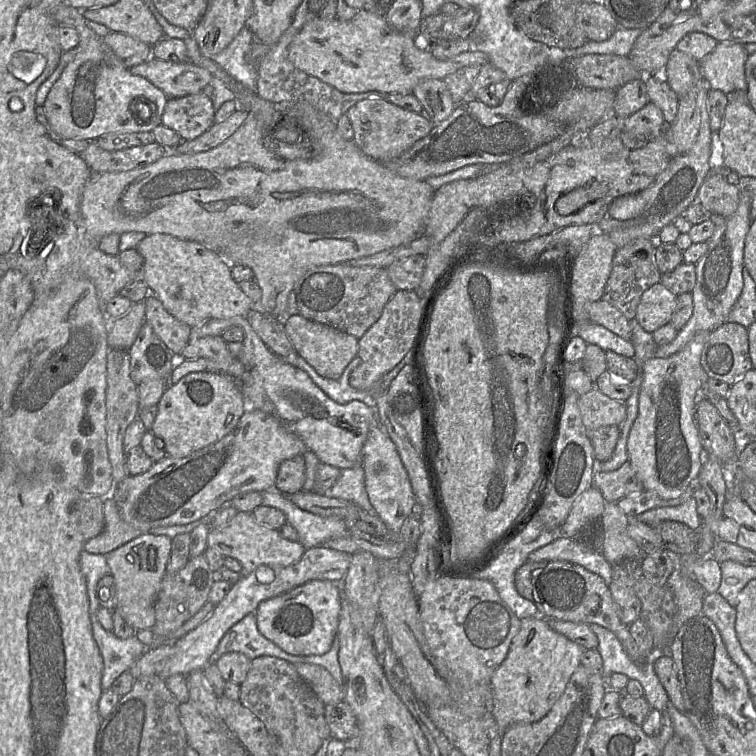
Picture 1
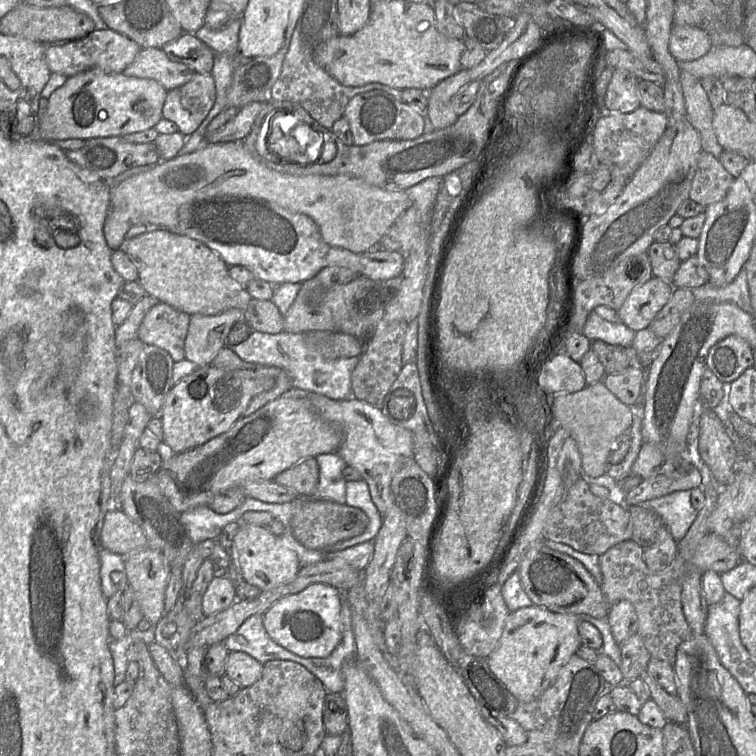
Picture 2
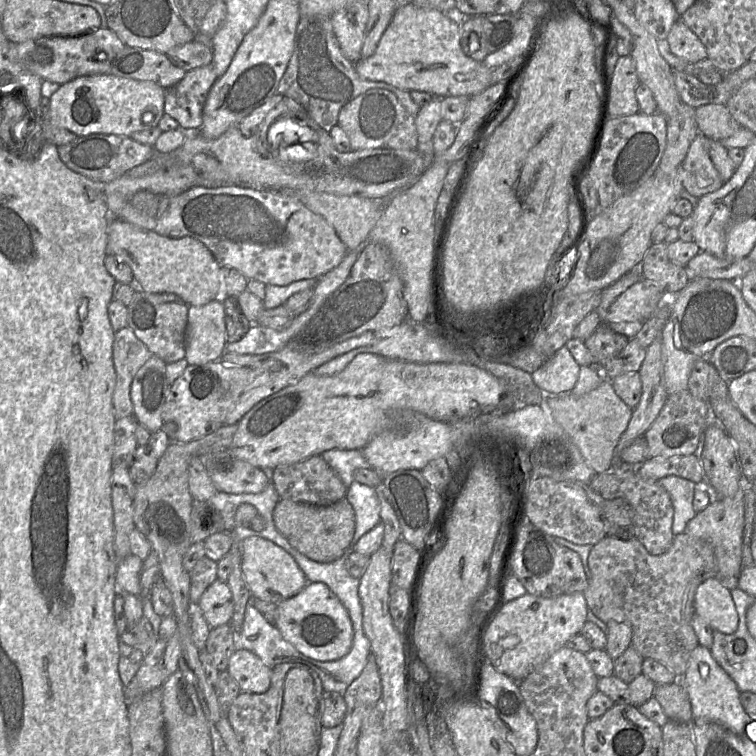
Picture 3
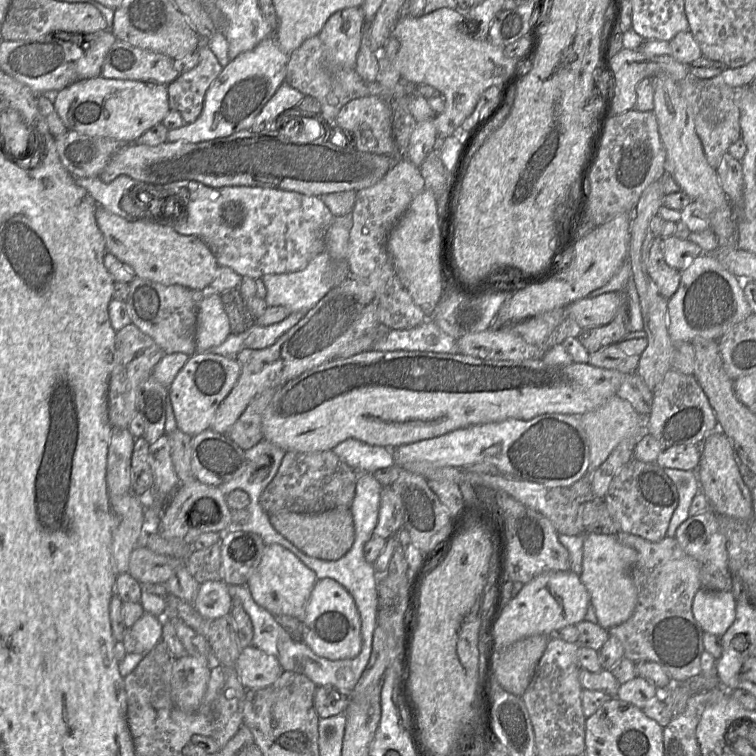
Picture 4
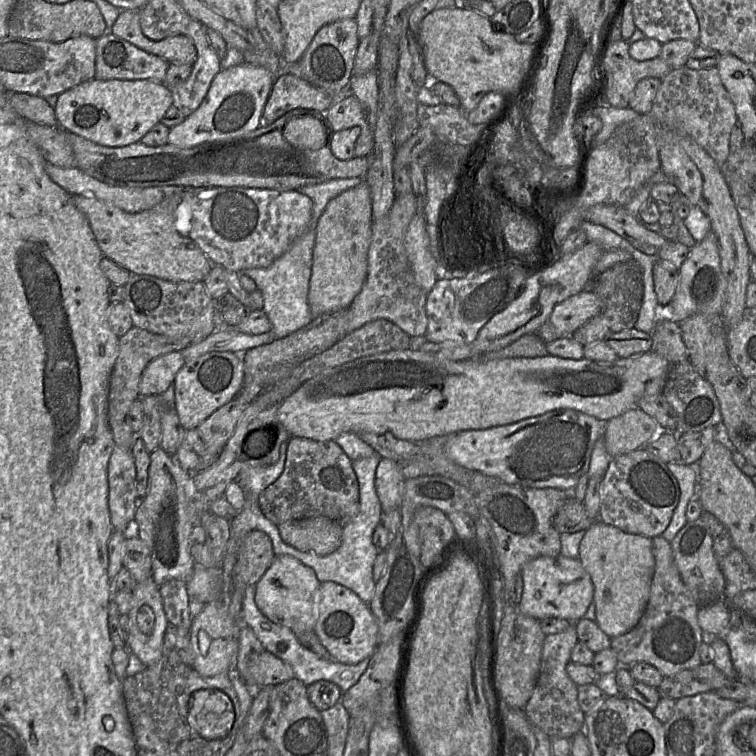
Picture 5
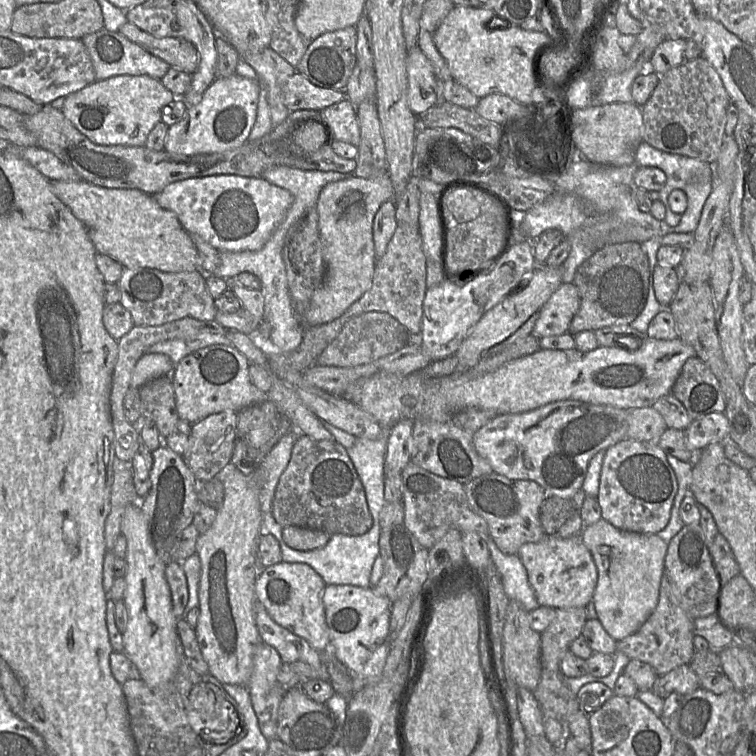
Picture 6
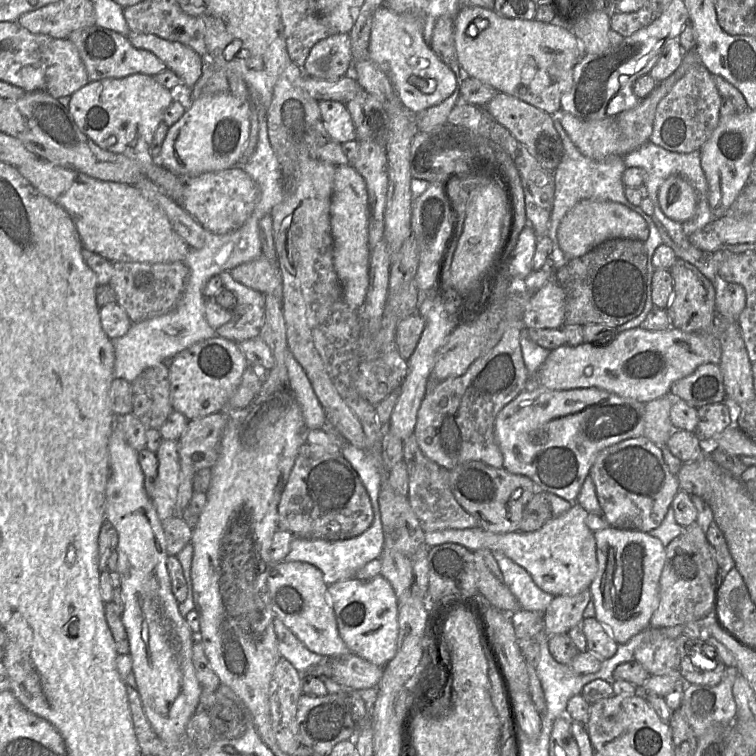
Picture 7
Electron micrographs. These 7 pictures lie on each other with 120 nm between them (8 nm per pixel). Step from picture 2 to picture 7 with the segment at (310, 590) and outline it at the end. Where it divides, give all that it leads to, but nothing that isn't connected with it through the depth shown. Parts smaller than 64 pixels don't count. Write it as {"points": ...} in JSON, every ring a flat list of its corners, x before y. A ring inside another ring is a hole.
{"points":[[382,576,369,580,347,579,328,585,338,632,350,650,361,658,384,667,395,655,398,636,398,600]]}

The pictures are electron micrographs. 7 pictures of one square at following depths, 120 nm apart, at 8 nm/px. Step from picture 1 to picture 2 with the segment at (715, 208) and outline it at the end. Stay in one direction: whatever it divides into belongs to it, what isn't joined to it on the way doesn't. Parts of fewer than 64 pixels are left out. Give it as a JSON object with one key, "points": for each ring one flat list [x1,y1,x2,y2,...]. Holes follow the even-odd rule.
{"points":[[702,151,689,191,689,199,704,207,722,200,734,177,723,167,719,159]]}

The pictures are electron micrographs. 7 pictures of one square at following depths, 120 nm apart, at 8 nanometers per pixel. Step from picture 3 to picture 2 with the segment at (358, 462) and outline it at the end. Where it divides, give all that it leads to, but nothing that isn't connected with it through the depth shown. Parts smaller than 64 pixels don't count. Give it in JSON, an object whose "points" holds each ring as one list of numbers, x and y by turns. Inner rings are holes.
{"points":[[338,453,315,457,319,466,319,482,314,498,346,504,346,481,342,476,346,462]]}

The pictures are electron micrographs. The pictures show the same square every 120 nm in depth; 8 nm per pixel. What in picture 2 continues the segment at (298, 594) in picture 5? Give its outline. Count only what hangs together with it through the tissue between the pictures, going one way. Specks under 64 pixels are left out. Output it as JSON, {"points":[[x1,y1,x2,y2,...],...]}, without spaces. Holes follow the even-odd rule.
{"points":[[239,522,240,527,234,537,238,561,243,579,261,591,291,582,301,569,297,554,282,545,279,536,264,526]]}

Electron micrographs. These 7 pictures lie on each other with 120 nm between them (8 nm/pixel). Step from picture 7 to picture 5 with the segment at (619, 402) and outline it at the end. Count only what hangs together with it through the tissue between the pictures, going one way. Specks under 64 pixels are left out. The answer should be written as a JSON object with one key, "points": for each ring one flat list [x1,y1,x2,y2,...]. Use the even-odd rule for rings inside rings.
{"points":[[558,409,549,411,543,415,535,416,521,420,519,422,504,425,496,426,486,429,474,429,474,430,465,430,448,437,445,453,447,457,454,463,471,470,480,471,485,475,495,477,505,484,511,486,519,486,521,488,555,488,564,491,572,491,578,484,580,478,588,473,590,460,592,456,592,451,594,449,595,443,600,438,603,438,606,424,608,421,599,420,593,416,587,415,585,413,573,410,573,409]]}

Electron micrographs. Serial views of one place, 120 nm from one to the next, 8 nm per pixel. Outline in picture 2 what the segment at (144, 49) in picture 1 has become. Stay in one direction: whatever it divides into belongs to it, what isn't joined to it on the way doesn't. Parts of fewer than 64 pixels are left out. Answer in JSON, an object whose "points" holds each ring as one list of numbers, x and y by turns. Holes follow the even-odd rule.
{"points":[[112,29,94,30,87,36,64,44,45,46,44,56,52,73,67,77,89,69,100,69,105,72,122,73,138,55,141,47,125,35]]}

